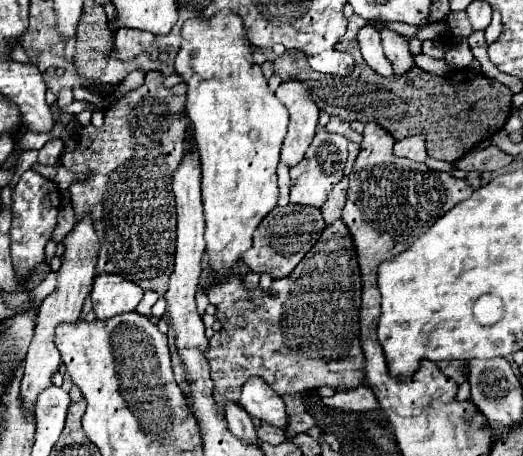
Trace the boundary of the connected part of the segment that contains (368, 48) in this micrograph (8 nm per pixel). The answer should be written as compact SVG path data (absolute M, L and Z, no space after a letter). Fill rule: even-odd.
M366 23L358 35L356 41L360 45L362 57L364 61L380 75L394 75L394 67L392 63L388 63L388 57L382 51L382 43L380 43L380 33L372 23Z

